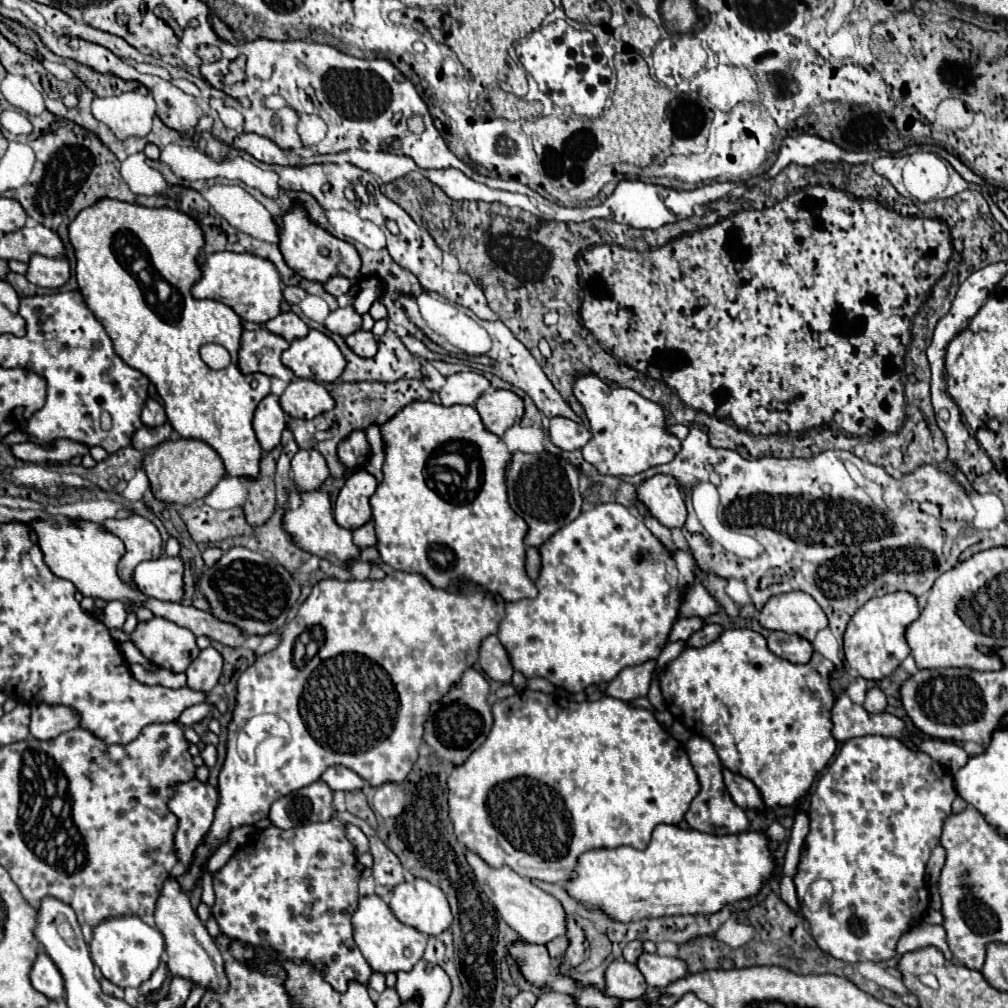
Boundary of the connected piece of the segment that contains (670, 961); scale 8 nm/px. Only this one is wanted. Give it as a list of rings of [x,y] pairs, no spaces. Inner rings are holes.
[[[642,954],[636,960],[636,966],[644,974],[648,986],[652,988],[668,986],[670,982],[688,976],[686,964],[680,962],[678,958],[660,958],[656,954]]]

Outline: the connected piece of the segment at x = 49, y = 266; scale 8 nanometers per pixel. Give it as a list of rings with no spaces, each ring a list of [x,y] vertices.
[[[32,254],[26,264],[26,278],[42,288],[60,288],[70,278],[70,266],[64,258],[46,258],[42,254]]]

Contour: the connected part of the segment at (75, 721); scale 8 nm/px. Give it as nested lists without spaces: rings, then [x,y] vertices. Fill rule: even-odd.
[[[32,706],[30,734],[38,740],[52,740],[78,726],[80,718],[76,718],[76,710],[68,710],[68,706]]]

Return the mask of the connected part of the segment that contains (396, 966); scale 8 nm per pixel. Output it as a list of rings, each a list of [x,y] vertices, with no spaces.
[[[376,894],[372,896],[362,896],[356,908],[356,914],[352,914],[352,928],[354,928],[354,940],[376,972],[398,972],[398,970],[410,970],[424,954],[426,948],[426,936],[418,932],[412,926],[402,924],[390,906]]]

